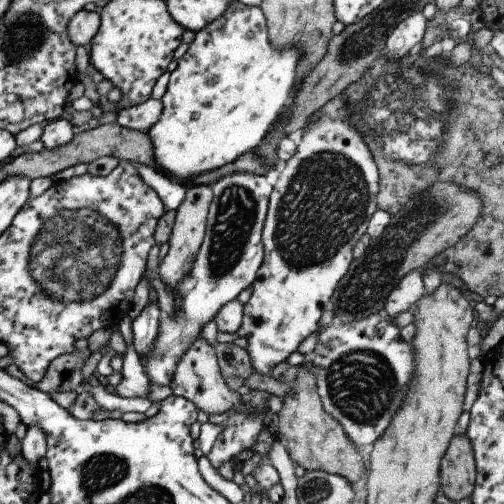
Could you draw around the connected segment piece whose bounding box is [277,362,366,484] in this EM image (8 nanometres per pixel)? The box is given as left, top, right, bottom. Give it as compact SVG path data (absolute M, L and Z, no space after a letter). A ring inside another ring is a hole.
M306 362L299 365L295 381L290 385L291 391L281 399L282 408L279 416L279 431L286 438L287 451L296 466L307 471L323 470L327 473L345 476L351 484L361 479L366 464L357 451L356 444L345 433L342 425L323 407L317 391L315 374Z

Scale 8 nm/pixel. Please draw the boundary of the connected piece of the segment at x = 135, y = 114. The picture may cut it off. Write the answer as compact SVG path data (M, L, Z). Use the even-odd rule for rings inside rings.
M152 99L146 102L122 107L117 111L117 123L120 126L147 133L159 119L163 104L161 100Z

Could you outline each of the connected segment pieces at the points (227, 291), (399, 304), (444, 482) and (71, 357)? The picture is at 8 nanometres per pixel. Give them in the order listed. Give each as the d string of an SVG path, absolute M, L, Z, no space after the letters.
M233 172L220 177L212 188L213 199L209 206L205 237L192 263L193 267L190 268L185 277L182 277L182 280L178 281L175 288L175 293L173 294L174 315L171 317L164 312L159 316L158 336L154 339L149 351L145 355L139 356L148 378L152 383L161 387L169 386L177 364L194 344L194 341L200 337L202 328L215 318L217 312L226 303L237 299L238 294L242 290L246 290L246 288L252 286L263 261L265 250L261 234L263 233L273 186L268 183L265 175L257 175L249 172Z
M410 271L399 280L395 289L386 299L383 313L389 318L398 316L400 312L411 310L415 304L425 295L424 282L421 271Z
M455 434L441 460L440 489L458 503L473 493L476 473L475 454L468 435Z
M88 347L84 350L75 348L72 352L57 356L49 364L45 377L36 384L28 380L27 376L16 364L10 364L6 370L12 376L28 382L45 393L54 390L60 390L60 392L74 391L84 380L82 378L82 368L84 368L84 363L88 360L91 353Z

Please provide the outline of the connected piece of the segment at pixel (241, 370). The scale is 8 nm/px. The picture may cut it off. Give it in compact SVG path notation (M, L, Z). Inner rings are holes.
M234 342L216 343L214 347L218 366L224 379L232 378L232 376L240 376L240 378L246 379L254 374L255 368L246 349Z

